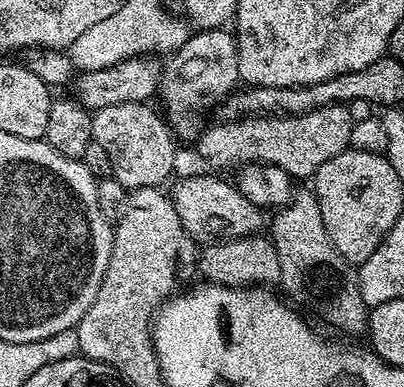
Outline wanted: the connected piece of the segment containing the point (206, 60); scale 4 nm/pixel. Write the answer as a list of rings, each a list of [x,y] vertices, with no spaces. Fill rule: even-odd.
[[[201,29],[164,60],[161,69],[159,100],[165,106],[164,118],[178,140],[200,139],[207,120],[201,114],[208,107],[216,108],[230,98],[233,86],[238,86],[239,53],[234,32],[229,29]]]

